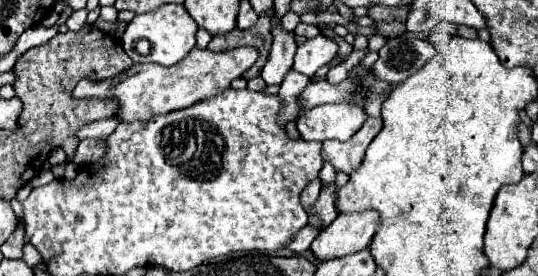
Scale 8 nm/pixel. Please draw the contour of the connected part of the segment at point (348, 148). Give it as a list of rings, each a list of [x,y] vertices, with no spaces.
[[[369,117],[367,123],[347,141],[323,141],[321,143],[321,157],[323,161],[331,163],[337,173],[351,175],[363,161],[369,143],[381,131],[383,123],[381,117]]]

